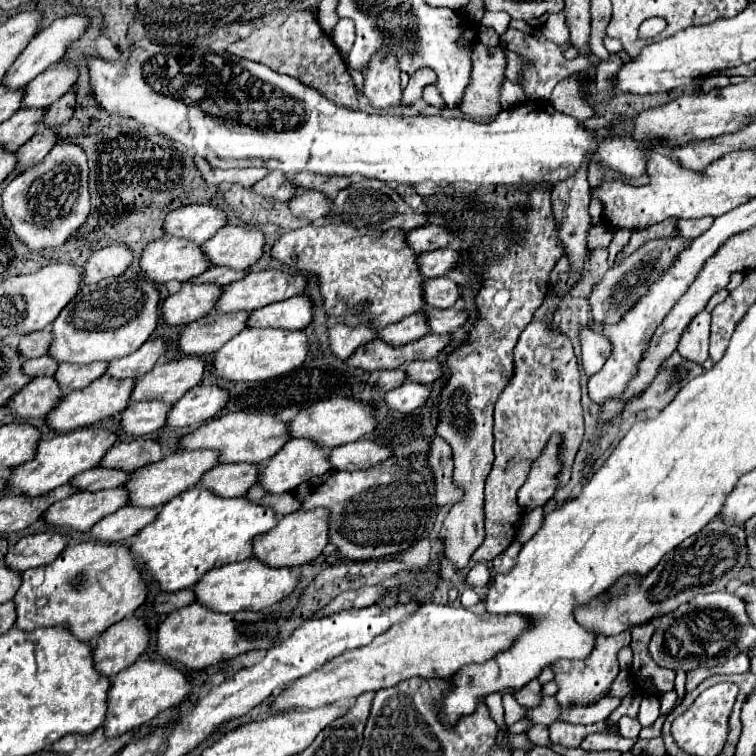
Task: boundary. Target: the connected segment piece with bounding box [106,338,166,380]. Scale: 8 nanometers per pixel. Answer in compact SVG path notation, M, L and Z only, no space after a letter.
M152 338L148 342L144 342L136 352L124 356L124 358L116 358L108 364L106 374L112 378L140 378L142 374L150 372L154 368L154 364L158 362L158 358L166 352L166 346L160 338Z

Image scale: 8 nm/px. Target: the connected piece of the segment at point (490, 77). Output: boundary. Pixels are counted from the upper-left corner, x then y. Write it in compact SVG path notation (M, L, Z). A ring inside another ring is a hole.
M474 46L472 78L460 102L460 110L470 118L494 118L500 114L500 86L506 80L506 50L502 46Z

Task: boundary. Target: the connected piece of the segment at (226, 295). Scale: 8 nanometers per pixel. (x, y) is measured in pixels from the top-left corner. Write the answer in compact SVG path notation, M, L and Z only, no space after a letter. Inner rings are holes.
M282 270L250 272L244 280L232 282L222 288L216 300L214 312L256 310L266 304L302 294L306 288L306 276Z

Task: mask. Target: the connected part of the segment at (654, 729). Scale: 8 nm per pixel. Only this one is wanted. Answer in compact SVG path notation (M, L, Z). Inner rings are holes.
M660 715L652 726L644 727L639 733L640 739L651 739L661 735L663 723L668 715Z

